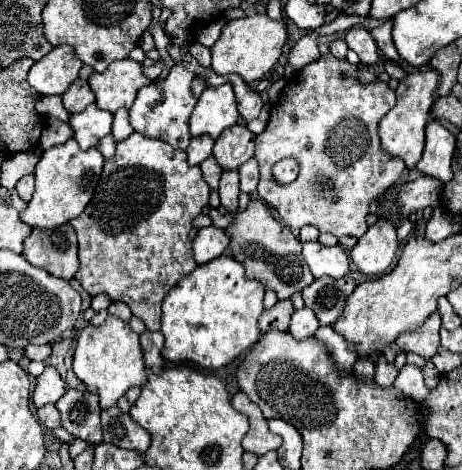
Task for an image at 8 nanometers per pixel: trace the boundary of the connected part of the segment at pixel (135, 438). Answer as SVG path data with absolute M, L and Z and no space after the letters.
M118 406L102 410L102 428L106 444L136 450L138 454L146 454L150 446L150 434L136 426L128 414L122 414Z

